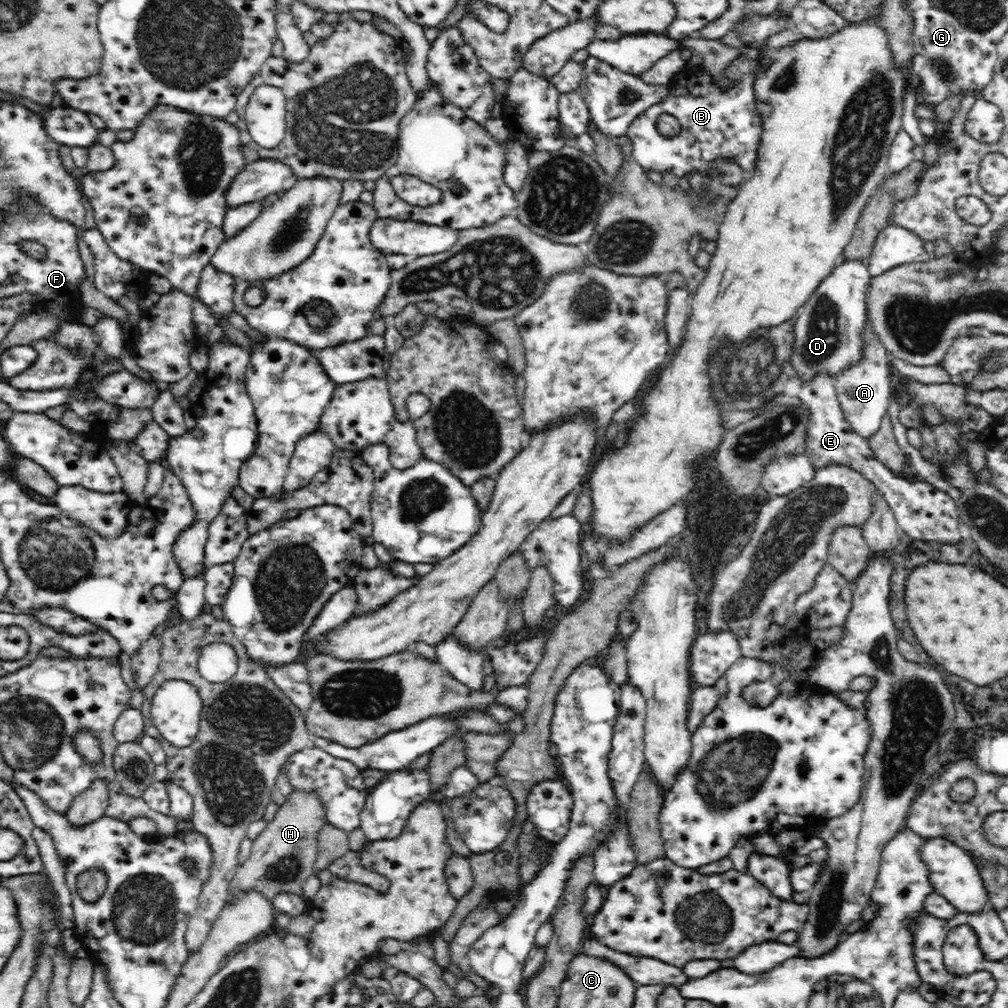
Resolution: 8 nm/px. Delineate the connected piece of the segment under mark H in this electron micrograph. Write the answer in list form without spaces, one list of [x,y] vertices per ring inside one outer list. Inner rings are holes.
[[[294,791],[288,800],[279,806],[274,820],[268,823],[266,829],[253,840],[248,858],[236,869],[232,878],[228,900],[232,900],[235,892],[249,892],[250,889],[262,892],[268,900],[273,901],[278,894],[293,893],[302,895],[303,884],[312,876],[316,860],[316,838],[326,825],[326,804],[319,802],[318,792]]]

